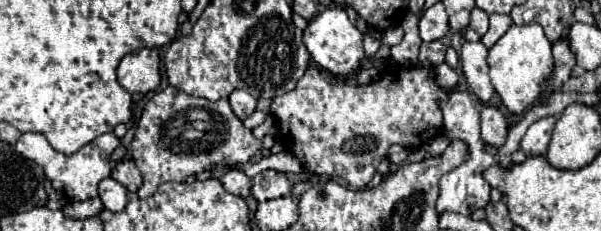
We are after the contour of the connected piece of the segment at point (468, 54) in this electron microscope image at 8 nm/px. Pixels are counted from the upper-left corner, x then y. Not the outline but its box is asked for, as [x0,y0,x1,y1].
[459,42,493,102]

